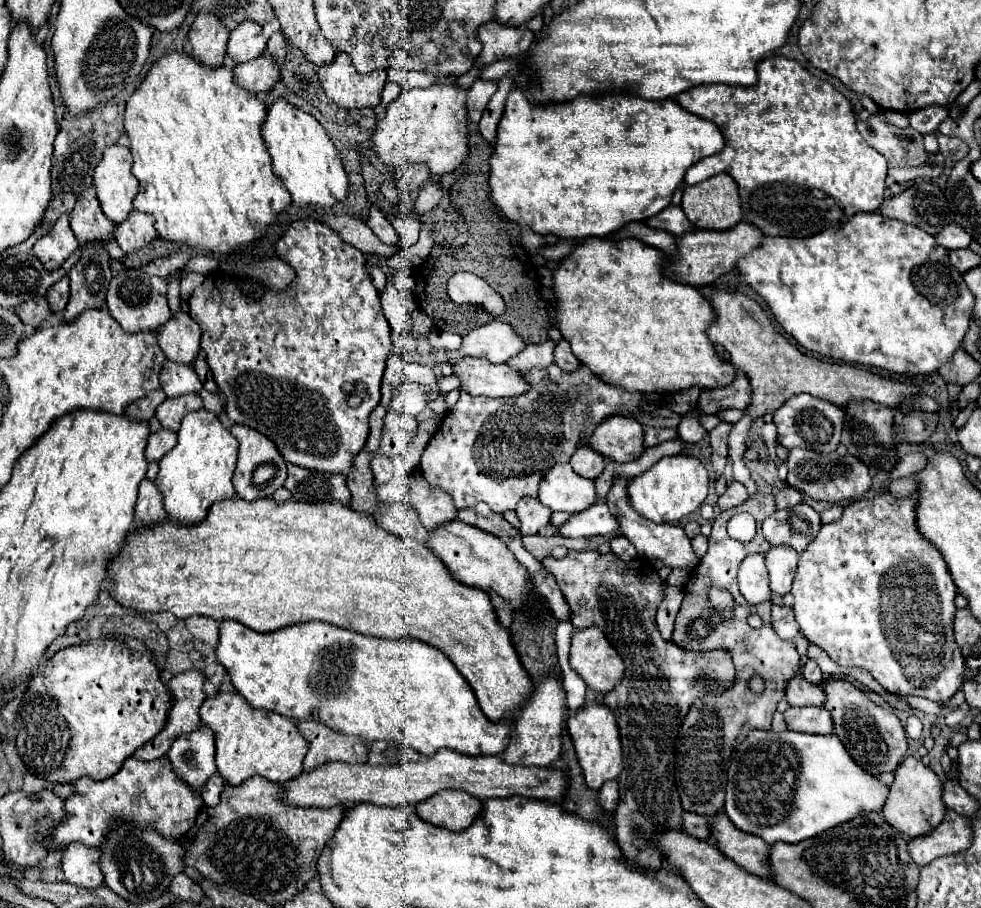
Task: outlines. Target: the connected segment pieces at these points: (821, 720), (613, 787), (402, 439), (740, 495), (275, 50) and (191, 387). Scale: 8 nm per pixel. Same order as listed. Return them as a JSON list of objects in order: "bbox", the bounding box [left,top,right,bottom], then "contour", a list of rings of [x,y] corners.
[{"bbox":[784,706,832,734],"contour":[[[824,706],[788,708],[784,712],[788,730],[808,732],[808,734],[832,734],[832,716]]]},{"bbox":[600,780,618,812],"contour":[[[616,780],[606,782],[600,788],[600,796],[604,796],[604,810],[606,812],[614,812],[616,806],[618,806],[618,782]]]},{"bbox":[378,412,418,458],"contour":[[[386,412],[378,454],[384,454],[386,458],[394,458],[396,454],[400,454],[412,442],[416,428],[418,420],[414,416]]]},{"bbox":[718,480,748,510],"contour":[[[734,480],[734,482],[726,488],[726,492],[718,498],[718,504],[720,504],[720,510],[728,510],[728,508],[732,508],[732,506],[742,504],[746,498],[748,498],[746,486]]]},{"bbox":[268,30,288,62],"contour":[[[282,30],[280,32],[274,32],[272,36],[270,36],[270,40],[268,40],[268,52],[278,60],[278,62],[284,62],[284,56],[286,56],[286,52],[288,52],[288,40],[284,38],[284,34],[282,34]]]},{"bbox":[160,360,202,398],"contour":[[[166,360],[160,372],[160,384],[162,390],[166,392],[168,398],[176,398],[188,392],[200,392],[202,390],[202,382],[198,380],[198,374],[194,372],[192,366],[184,366],[184,364],[176,364]]]}]

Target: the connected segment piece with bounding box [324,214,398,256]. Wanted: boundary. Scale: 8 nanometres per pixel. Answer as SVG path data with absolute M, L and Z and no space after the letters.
M324 214L324 224L328 224L344 242L352 244L364 254L392 256L398 252L396 246L386 246L384 242L380 242L366 222L348 214Z

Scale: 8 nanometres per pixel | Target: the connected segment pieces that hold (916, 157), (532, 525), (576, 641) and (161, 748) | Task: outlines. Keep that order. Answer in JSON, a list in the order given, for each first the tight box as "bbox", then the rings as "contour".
[{"bbox":[856,112,944,182],"contour":[[[876,112],[872,114],[866,122],[856,122],[856,128],[858,132],[862,134],[862,138],[872,146],[876,148],[886,160],[888,160],[888,176],[894,180],[894,182],[910,182],[910,180],[916,180],[916,178],[924,178],[924,180],[932,180],[936,176],[942,174],[942,168],[944,168],[944,158],[942,154],[936,154],[936,156],[928,156],[924,152],[924,144],[922,144],[922,134],[916,132],[914,128],[896,128],[896,126],[890,126],[882,120],[882,114]]]},{"bbox":[516,498,552,534],"contour":[[[522,498],[516,508],[518,520],[520,520],[520,534],[536,534],[540,528],[544,528],[550,522],[552,510],[546,508],[536,498]]]},{"bbox":[570,626,624,692],"contour":[[[598,626],[574,630],[570,666],[596,692],[610,692],[624,676],[624,662]]]},{"bbox":[134,670,206,760],"contour":[[[188,670],[184,674],[176,674],[170,682],[168,682],[168,688],[172,688],[172,696],[174,696],[174,704],[172,704],[172,710],[168,714],[168,724],[166,728],[156,736],[152,738],[150,742],[146,742],[140,750],[134,752],[136,758],[142,758],[142,760],[156,760],[156,758],[162,758],[168,754],[168,746],[172,746],[172,742],[180,736],[180,734],[186,734],[186,732],[192,732],[196,730],[202,722],[200,722],[200,706],[202,702],[206,700],[206,694],[204,694],[204,674],[200,674],[200,670]]]}]

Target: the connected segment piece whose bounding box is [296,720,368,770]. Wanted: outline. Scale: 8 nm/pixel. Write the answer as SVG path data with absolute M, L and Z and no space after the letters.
M296 720L296 726L310 742L310 750L304 758L304 770L312 770L314 766L334 760L348 764L362 764L368 760L368 742L362 738L338 734L312 720Z

